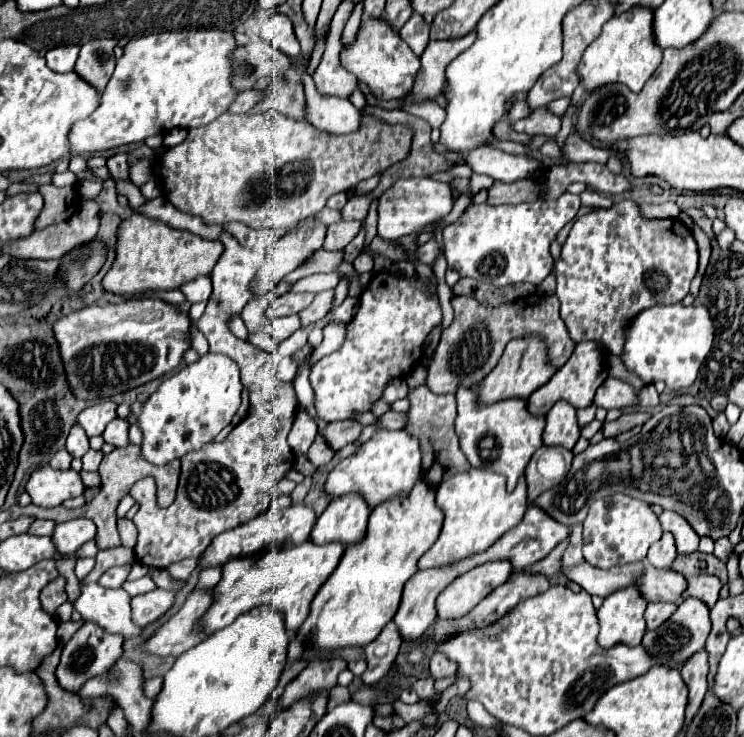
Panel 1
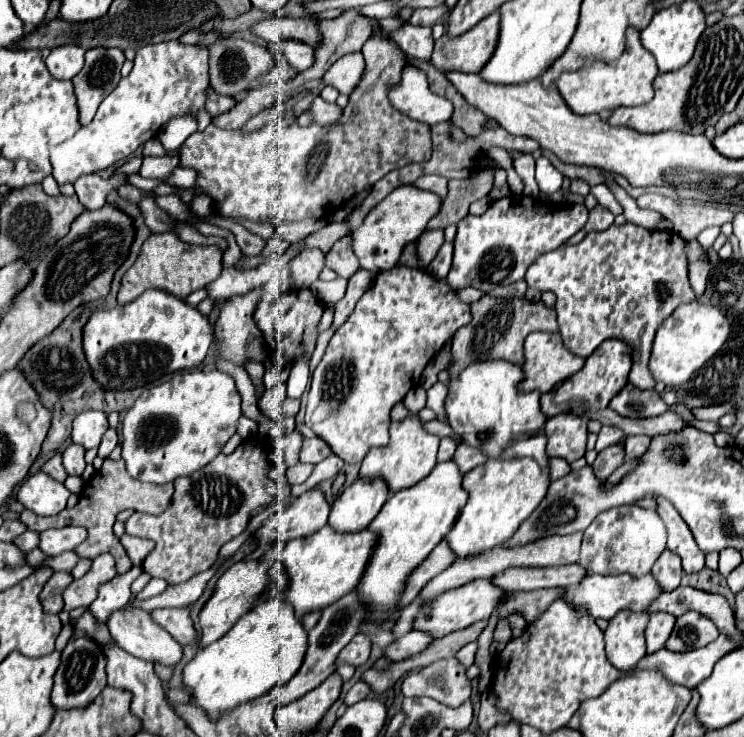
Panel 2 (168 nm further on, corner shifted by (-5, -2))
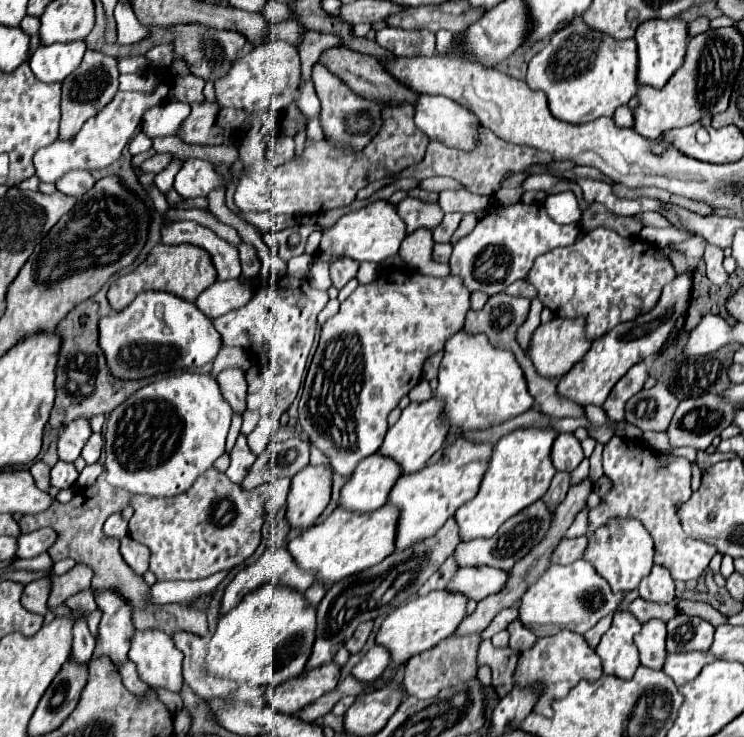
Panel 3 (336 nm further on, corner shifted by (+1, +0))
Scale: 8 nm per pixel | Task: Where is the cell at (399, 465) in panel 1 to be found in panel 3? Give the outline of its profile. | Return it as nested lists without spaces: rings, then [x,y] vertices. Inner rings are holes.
[[[430,398],[426,402],[410,402],[402,410],[400,420],[392,428],[388,428],[378,454],[392,458],[402,468],[402,474],[420,472],[430,460],[430,456],[442,448],[442,442],[448,434],[448,426],[442,426],[438,422],[440,412],[442,412],[442,402],[436,402],[436,398]]]

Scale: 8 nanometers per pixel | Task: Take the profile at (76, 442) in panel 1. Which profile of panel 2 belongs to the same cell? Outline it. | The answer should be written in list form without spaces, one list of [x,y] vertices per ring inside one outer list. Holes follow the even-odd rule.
[[[68,446],[64,452],[62,452],[62,464],[64,464],[64,470],[68,476],[82,476],[84,468],[86,468],[86,462],[84,462],[84,448],[82,446]]]

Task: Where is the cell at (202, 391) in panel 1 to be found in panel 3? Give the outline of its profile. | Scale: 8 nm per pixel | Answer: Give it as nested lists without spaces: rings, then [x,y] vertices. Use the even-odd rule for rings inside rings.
[[[180,372],[134,392],[126,402],[114,408],[106,422],[106,474],[108,482],[132,494],[176,496],[186,492],[196,478],[206,472],[226,450],[226,436],[232,420],[232,408],[224,400],[216,378],[198,372]]]

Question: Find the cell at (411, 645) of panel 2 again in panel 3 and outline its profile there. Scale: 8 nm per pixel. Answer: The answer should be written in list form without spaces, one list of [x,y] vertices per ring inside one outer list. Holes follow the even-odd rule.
[[[374,644],[364,654],[364,658],[354,666],[352,674],[358,680],[362,680],[362,682],[374,682],[388,664],[390,664],[390,652],[388,652],[388,648],[382,648],[380,644]]]

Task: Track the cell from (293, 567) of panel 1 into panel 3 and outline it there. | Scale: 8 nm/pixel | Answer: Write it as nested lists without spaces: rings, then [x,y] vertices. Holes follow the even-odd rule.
[[[382,506],[368,514],[344,512],[336,508],[324,522],[304,530],[288,544],[288,552],[294,562],[306,570],[314,572],[316,582],[326,588],[348,578],[360,570],[366,570],[378,564],[382,558],[394,552],[394,522],[398,522],[398,510],[392,506]]]

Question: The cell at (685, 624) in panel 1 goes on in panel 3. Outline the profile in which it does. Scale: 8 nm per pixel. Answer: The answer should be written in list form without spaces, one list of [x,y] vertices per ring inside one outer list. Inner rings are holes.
[[[680,614],[668,622],[668,652],[690,652],[708,650],[714,636],[714,626],[698,616]]]

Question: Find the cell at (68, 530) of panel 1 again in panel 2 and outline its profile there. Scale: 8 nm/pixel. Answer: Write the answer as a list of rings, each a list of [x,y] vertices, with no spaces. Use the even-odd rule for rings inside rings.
[[[66,526],[66,528],[58,528],[58,530],[44,530],[40,534],[38,548],[46,556],[58,556],[62,552],[74,550],[88,536],[88,532],[84,532],[84,530],[86,528],[80,528],[80,526]]]

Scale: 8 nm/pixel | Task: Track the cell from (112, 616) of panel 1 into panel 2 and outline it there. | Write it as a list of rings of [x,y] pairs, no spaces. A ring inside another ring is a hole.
[[[122,608],[122,610],[116,610],[110,620],[108,620],[108,630],[112,634],[112,638],[126,650],[130,652],[132,656],[140,658],[140,660],[146,660],[146,662],[152,662],[152,664],[162,664],[162,666],[176,666],[182,658],[182,646],[164,630],[160,628],[148,612],[144,610],[138,610],[138,608]]]

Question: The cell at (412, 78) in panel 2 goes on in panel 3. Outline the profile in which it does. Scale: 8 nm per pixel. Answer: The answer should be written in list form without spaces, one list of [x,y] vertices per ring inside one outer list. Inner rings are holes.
[[[418,94],[414,106],[416,126],[430,138],[438,138],[448,146],[470,150],[476,142],[476,116],[446,96]]]

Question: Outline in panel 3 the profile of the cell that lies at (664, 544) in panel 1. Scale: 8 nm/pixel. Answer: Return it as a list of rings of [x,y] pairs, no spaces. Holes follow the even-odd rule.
[[[652,566],[650,574],[646,574],[640,580],[638,592],[640,592],[640,598],[644,598],[644,600],[670,602],[676,594],[674,578],[670,578],[670,574],[664,566]]]

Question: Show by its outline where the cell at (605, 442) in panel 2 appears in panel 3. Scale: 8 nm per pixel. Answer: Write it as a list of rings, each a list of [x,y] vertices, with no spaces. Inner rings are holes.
[[[612,436],[604,444],[602,464],[604,464],[604,474],[612,480],[614,486],[610,494],[602,498],[600,506],[588,512],[588,518],[590,518],[588,532],[594,532],[594,528],[602,526],[612,516],[620,516],[620,518],[634,516],[644,522],[646,530],[654,538],[654,546],[656,546],[654,562],[666,566],[674,580],[684,580],[684,582],[696,580],[706,570],[716,550],[714,546],[706,542],[686,538],[678,522],[678,514],[674,510],[674,506],[680,500],[686,500],[692,494],[690,462],[686,458],[670,458],[668,462],[660,462],[656,458],[656,452],[650,450],[642,440],[628,440],[628,438]]]

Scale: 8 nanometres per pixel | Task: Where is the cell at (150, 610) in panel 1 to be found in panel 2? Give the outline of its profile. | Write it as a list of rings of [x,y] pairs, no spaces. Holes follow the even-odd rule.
[[[158,608],[150,616],[156,624],[166,628],[182,646],[190,646],[196,642],[196,646],[200,648],[198,634],[188,608]]]

